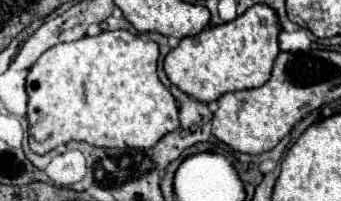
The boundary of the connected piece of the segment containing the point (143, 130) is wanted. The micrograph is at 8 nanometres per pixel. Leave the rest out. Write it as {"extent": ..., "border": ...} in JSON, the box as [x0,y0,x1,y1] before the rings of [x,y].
{"extent":[28,30,180,154],"border":[[[128,30],[102,32],[98,36],[84,36],[76,42],[56,44],[48,48],[30,68],[28,84],[28,142],[32,152],[46,154],[58,144],[70,140],[84,140],[92,146],[112,148],[152,148],[162,136],[180,128],[178,104],[170,90],[158,78],[160,48],[154,40],[132,34]]]}

